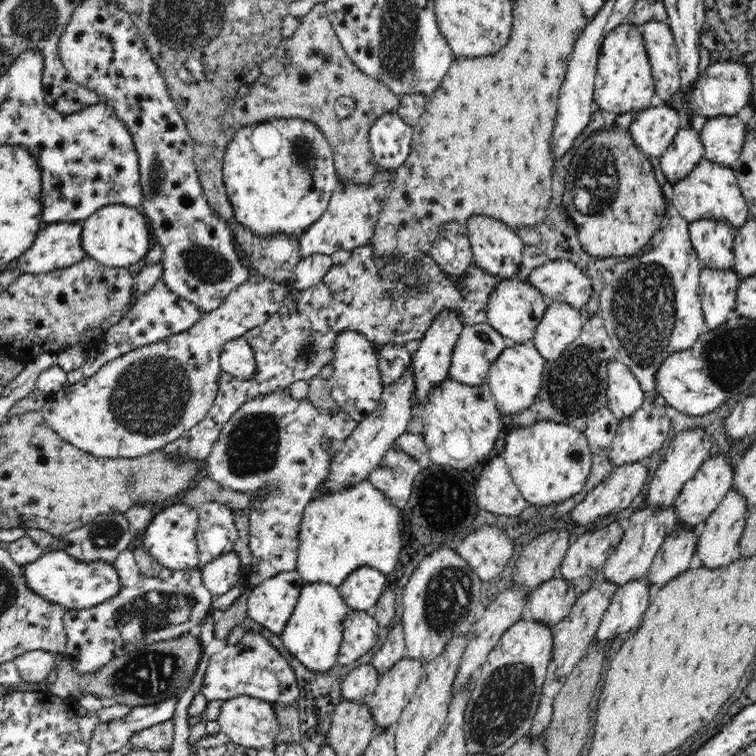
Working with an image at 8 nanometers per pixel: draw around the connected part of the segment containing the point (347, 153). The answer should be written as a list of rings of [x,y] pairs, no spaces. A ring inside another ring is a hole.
[[[324,3],[316,4],[299,19],[294,34],[290,38],[283,37],[278,49],[260,64],[259,70],[250,92],[238,97],[232,105],[233,120],[238,127],[280,117],[309,120],[320,128],[331,144],[339,182],[370,184],[381,170],[371,153],[370,127],[377,118],[397,110],[400,96],[350,62],[328,20]]]

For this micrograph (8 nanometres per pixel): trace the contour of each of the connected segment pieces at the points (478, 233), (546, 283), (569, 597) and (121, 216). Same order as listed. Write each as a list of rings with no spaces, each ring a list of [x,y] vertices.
[[[471,216],[467,222],[467,232],[473,253],[473,262],[481,270],[500,280],[510,280],[519,274],[524,258],[524,244],[514,229],[488,216]]]
[[[549,260],[533,269],[524,280],[538,289],[548,304],[564,303],[579,310],[592,294],[588,276],[568,260]]]
[[[557,576],[529,594],[527,605],[530,606],[530,616],[552,629],[568,616],[577,597],[578,592],[574,591],[570,582]]]
[[[109,204],[81,222],[82,249],[89,258],[103,266],[128,268],[146,257],[153,245],[153,234],[146,218],[136,209],[123,204]]]

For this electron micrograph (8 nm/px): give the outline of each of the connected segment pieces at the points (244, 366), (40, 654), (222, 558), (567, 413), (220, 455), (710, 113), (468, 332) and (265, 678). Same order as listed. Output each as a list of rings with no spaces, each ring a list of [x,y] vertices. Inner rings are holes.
[[[244,337],[228,341],[219,358],[223,372],[238,380],[249,380],[256,372],[254,351]]]
[[[32,650],[15,658],[22,681],[40,683],[48,676],[54,664],[55,653],[45,650]]]
[[[236,551],[220,555],[200,567],[203,583],[213,595],[226,594],[242,582],[240,565]]]
[[[600,315],[588,318],[582,332],[564,354],[556,360],[545,361],[541,390],[536,402],[512,416],[512,422],[518,427],[527,427],[541,420],[550,420],[584,431],[588,417],[599,408],[607,406],[608,363],[614,358],[613,344]]]
[[[289,389],[278,390],[274,393],[270,393],[269,395],[242,403],[241,407],[230,417],[230,420],[226,422],[224,428],[221,430],[220,436],[217,438],[217,441],[211,448],[210,456],[204,459],[204,474],[210,477],[210,479],[215,480],[218,484],[220,484],[221,487],[224,487],[225,489],[232,489],[238,492],[251,492],[252,494],[254,494],[256,490],[260,490],[262,486],[265,486],[265,490],[268,490],[268,488],[271,490],[265,499],[254,501],[253,505],[251,506],[251,511],[249,512],[249,543],[253,561],[252,572],[250,572],[250,576],[248,576],[244,583],[246,588],[250,589],[258,586],[261,582],[264,582],[264,580],[279,575],[281,572],[296,571],[297,554],[299,551],[299,540],[297,536],[299,534],[299,527],[304,514],[304,509],[312,500],[312,496],[315,494],[315,491],[318,489],[318,486],[320,486],[322,480],[328,476],[328,472],[330,472],[330,462],[332,462],[332,456],[334,456],[334,452],[338,452],[338,450],[340,450],[344,440],[350,436],[350,432],[352,432],[356,426],[357,422],[354,421],[350,415],[346,414],[346,412],[338,410],[333,415],[330,415],[330,413],[324,413],[324,411],[320,411],[320,409],[314,407],[310,401],[300,401],[292,398]],[[326,436],[329,438],[329,440],[331,440],[331,445],[329,447],[328,445],[324,445]]]
[[[719,60],[701,71],[696,86],[687,96],[687,110],[701,118],[717,116],[734,116],[741,108],[750,103],[752,84],[750,82],[750,68],[738,61]]]
[[[488,323],[463,327],[452,352],[448,380],[465,386],[486,384],[491,364],[504,349],[504,337]]]
[[[246,632],[238,644],[227,644],[211,655],[200,692],[208,702],[246,695],[269,703],[296,704],[298,698],[296,676],[286,656],[282,656],[262,635],[252,632]]]

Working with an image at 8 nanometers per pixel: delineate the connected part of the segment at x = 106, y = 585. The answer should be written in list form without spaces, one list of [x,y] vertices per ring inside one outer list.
[[[58,545],[46,551],[38,560],[22,565],[22,573],[30,591],[65,609],[84,610],[106,602],[116,596],[120,579],[116,569],[102,560],[91,563],[78,561],[64,552]]]

